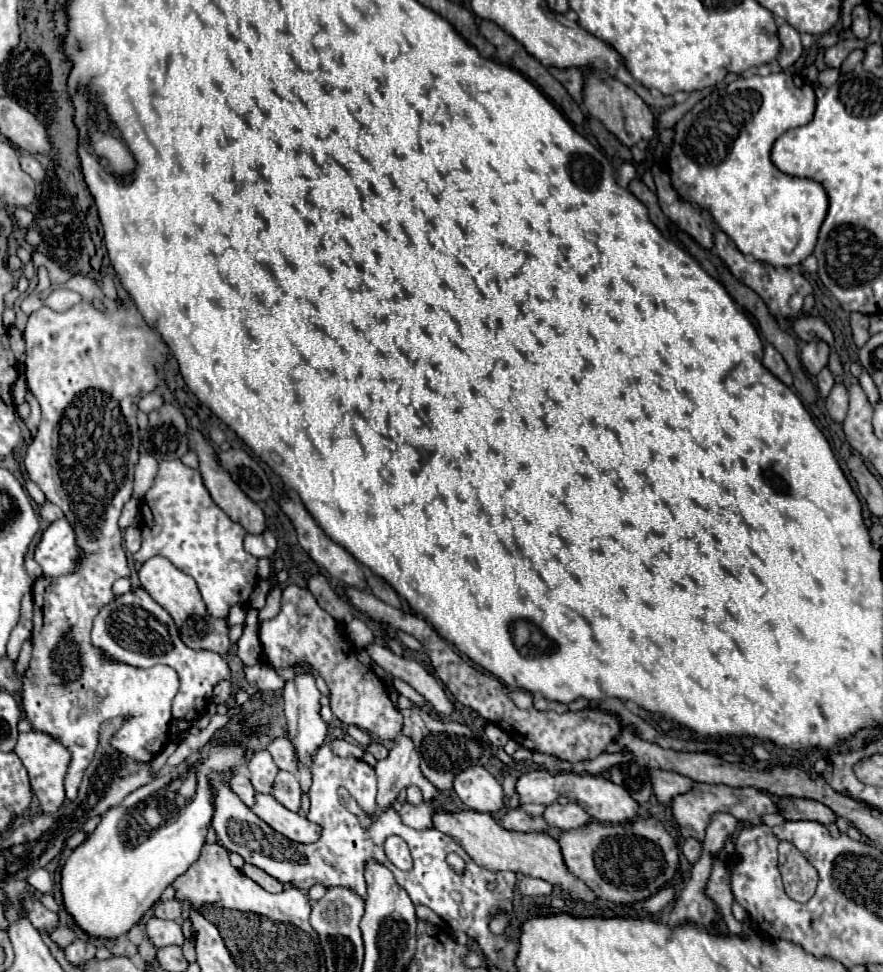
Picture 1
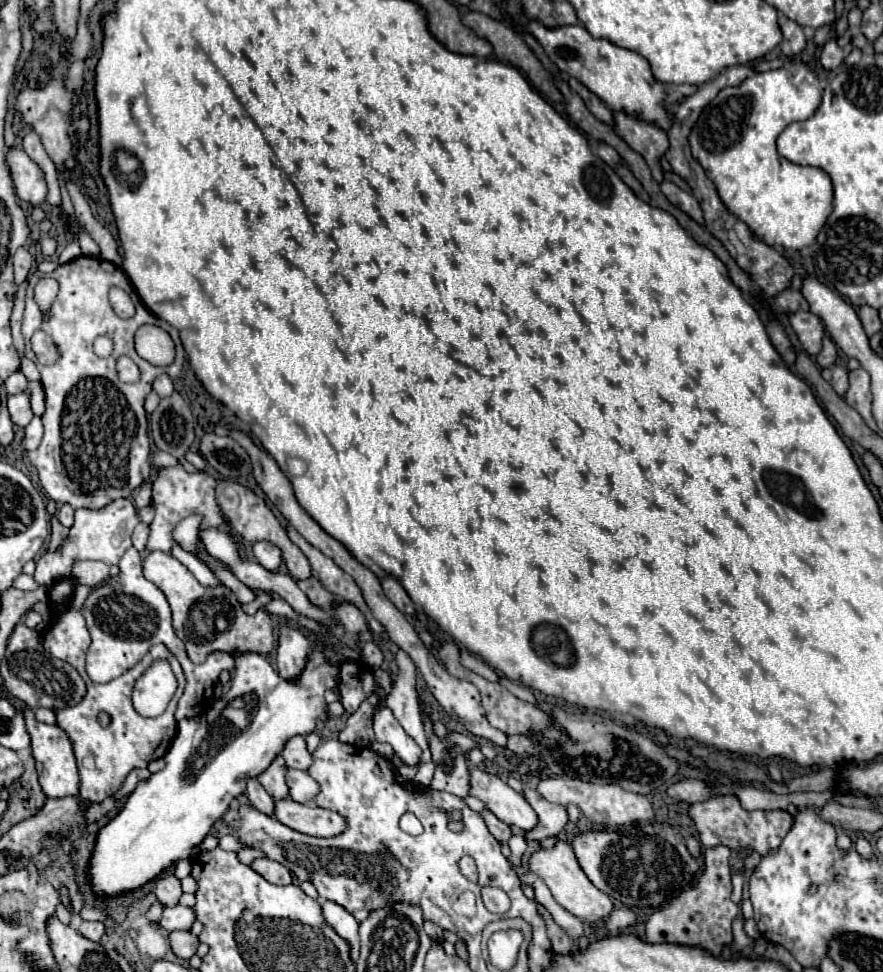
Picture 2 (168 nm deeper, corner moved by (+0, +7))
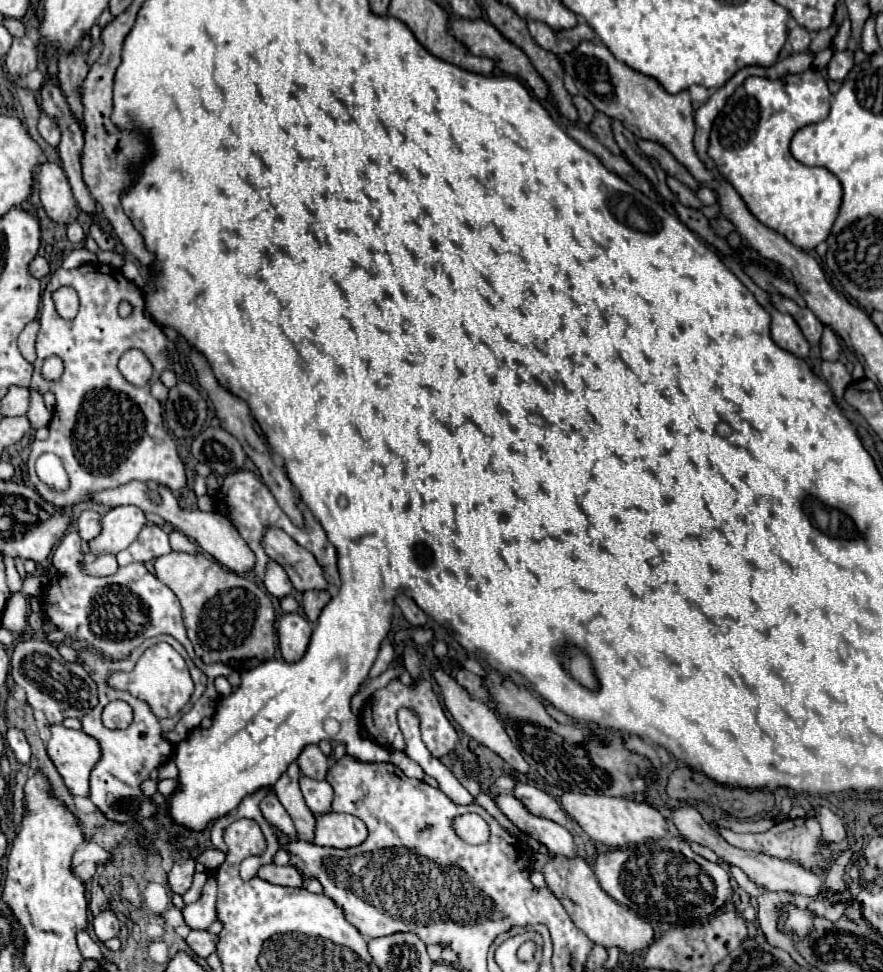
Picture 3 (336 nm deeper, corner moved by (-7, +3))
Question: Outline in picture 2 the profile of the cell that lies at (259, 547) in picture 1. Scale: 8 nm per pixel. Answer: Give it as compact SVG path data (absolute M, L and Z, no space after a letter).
M254 542L252 544L252 552L256 556L256 560L266 568L266 570L276 570L282 562L282 552L278 550L278 546L274 546L272 542Z

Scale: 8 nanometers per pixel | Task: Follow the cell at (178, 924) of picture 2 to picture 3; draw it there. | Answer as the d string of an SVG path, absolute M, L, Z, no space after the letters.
M209 874L205 888L201 892L201 898L195 904L189 904L183 908L183 916L189 928L209 928L215 920L217 920L217 908L215 908L215 900L217 900L217 880L211 878L213 874Z

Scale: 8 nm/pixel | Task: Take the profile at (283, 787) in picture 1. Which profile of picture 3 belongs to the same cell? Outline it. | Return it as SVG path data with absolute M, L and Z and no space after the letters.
M303 776L299 780L301 784L301 792L303 792L303 798L309 806L309 810L315 814L315 816L321 816L321 814L327 814L331 812L331 802L333 802L333 788L323 780L323 782L317 782L317 780L311 780L307 776Z

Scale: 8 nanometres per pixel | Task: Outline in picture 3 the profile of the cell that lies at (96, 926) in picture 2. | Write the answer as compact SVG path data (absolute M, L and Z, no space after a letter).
M103 910L101 914L97 914L97 916L93 918L93 928L95 928L97 938L99 938L101 942L105 942L105 940L109 940L109 938L113 938L113 936L119 934L121 922L119 922L119 918L115 916L115 912Z

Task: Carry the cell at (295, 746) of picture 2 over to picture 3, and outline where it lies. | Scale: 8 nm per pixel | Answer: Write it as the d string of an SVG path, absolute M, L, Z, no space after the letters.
M309 744L301 756L297 758L297 764L301 768L301 772L313 780L325 780L327 770L329 770L329 760L327 756L319 750L319 746Z

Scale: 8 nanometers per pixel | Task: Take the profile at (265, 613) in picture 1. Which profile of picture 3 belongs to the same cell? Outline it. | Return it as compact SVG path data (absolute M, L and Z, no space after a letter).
M169 552L155 560L155 574L179 598L187 636L205 664L221 662L237 672L245 672L273 658L277 648L275 610L265 588L253 578L221 568L217 560L199 552Z

